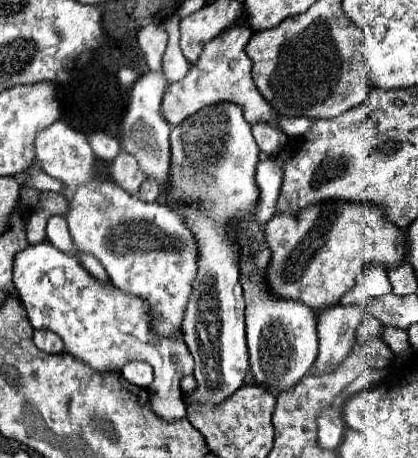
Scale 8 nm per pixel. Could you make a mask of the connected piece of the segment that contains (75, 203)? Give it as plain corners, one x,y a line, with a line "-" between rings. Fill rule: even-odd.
56,121
40,131
34,147
42,171
66,185
64,195
70,203
66,221
76,247
100,259
114,287
140,297
148,305
152,331
158,337
182,333
184,309
192,295
200,255
192,229
188,229
188,225
180,221
180,215
168,205
158,201
144,203
136,195
114,187
110,181
98,181
94,177
94,151
86,135
68,123

